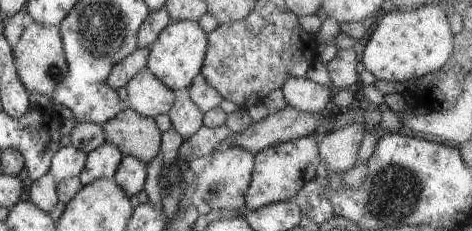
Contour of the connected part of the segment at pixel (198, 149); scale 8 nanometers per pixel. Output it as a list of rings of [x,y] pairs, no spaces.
[[[226,125],[217,128],[202,126],[193,137],[184,140],[178,150],[178,157],[183,162],[190,163],[201,156],[207,156],[209,152],[215,151],[220,142],[225,140],[230,134]]]

